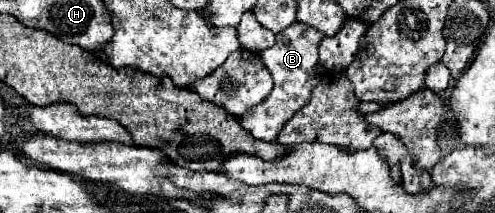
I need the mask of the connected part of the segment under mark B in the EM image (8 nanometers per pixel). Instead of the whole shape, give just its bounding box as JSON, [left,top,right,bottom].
[240,22,326,142]

